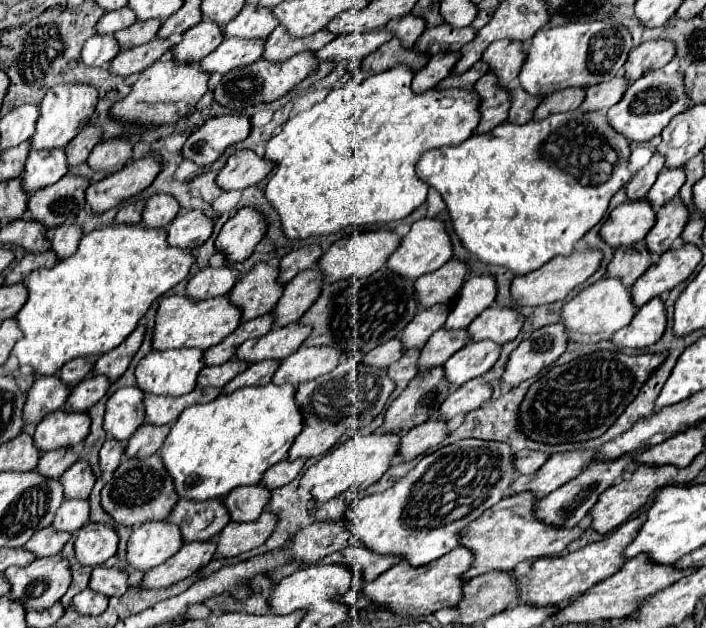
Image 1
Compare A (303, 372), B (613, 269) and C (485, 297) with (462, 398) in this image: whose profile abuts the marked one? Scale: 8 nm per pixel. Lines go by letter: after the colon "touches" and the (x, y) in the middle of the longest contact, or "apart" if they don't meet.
A: apart
B: apart
C: apart

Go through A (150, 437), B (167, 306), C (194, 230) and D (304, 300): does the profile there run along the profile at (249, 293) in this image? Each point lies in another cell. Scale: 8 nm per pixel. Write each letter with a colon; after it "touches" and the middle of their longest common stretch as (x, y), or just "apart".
A: apart
B: touches (235, 307)
C: apart
D: touches (278, 299)

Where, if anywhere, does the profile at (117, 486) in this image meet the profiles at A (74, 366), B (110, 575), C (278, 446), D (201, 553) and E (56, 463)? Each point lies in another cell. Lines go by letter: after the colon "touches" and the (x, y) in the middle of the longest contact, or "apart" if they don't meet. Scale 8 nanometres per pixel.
A: apart
B: apart
C: touches (169, 475)
D: apart
E: apart

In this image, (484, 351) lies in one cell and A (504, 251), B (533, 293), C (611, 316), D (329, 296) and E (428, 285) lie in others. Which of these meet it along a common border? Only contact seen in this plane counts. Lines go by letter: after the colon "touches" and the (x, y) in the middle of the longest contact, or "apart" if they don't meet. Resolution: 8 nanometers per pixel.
A: apart
B: apart
C: apart
D: apart
E: apart

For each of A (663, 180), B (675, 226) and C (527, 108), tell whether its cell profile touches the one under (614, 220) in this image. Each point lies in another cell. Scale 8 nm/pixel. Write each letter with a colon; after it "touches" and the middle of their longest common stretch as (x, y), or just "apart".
A: touches (650, 204)
B: touches (651, 226)
C: apart

